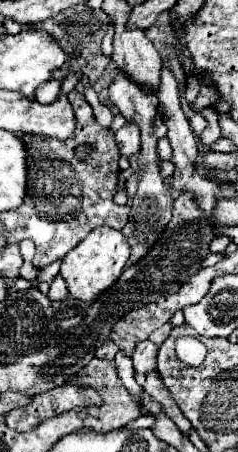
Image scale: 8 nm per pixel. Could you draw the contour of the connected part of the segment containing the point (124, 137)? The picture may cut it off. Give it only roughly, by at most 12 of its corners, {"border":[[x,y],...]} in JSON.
{"border":[[125,124],[117,134],[119,152],[139,152],[139,128]]}

